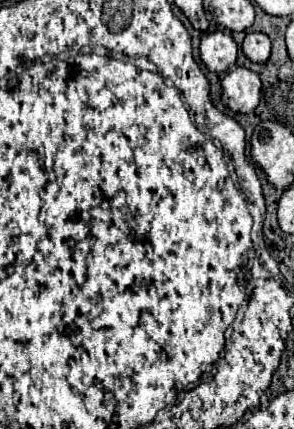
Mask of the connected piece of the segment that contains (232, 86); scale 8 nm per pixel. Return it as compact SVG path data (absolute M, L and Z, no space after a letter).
M236 67L222 79L222 103L234 113L252 113L260 103L260 91L260 77L246 67Z

